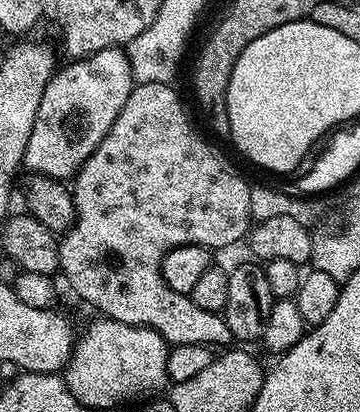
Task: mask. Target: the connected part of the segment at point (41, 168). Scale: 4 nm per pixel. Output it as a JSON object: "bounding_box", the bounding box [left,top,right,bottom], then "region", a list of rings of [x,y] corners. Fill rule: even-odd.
{"bounding_box":[23,47,134,181],"region":[[[119,47],[65,64],[53,73],[42,93],[42,105],[38,105],[23,161],[29,172],[61,181],[75,177],[90,153],[102,145],[102,137],[110,133],[110,125],[122,113],[122,105],[126,105],[134,86],[128,52]]]}

